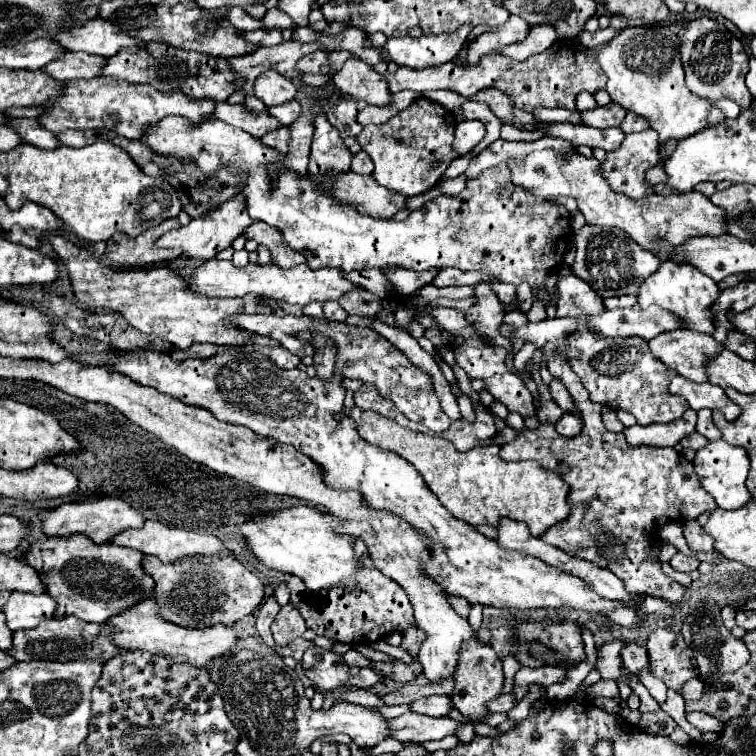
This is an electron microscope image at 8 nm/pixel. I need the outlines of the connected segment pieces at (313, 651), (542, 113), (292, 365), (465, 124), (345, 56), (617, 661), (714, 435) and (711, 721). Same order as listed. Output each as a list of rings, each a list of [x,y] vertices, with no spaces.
[[[310,647],[304,653],[300,665],[312,685],[324,693],[328,693],[328,689],[338,689],[338,685],[344,685],[346,679],[358,673],[358,667],[346,665],[340,655],[320,647]]]
[[[536,109],[534,115],[542,123],[582,123],[580,111],[568,111],[568,109]]]
[[[276,345],[274,353],[270,355],[270,359],[278,365],[278,367],[284,367],[284,369],[296,369],[300,365],[300,359],[296,355],[292,355],[290,351],[286,351],[284,347]]]
[[[462,121],[456,127],[456,139],[454,139],[454,147],[458,155],[464,155],[468,151],[472,151],[482,139],[484,139],[484,123],[480,121]]]
[[[332,51],[332,53],[330,53],[330,75],[338,73],[338,69],[342,69],[342,65],[344,65],[350,57],[356,57],[356,55],[352,55],[352,53],[348,53],[348,51]]]
[[[620,639],[612,641],[612,643],[606,643],[604,647],[598,649],[598,661],[596,661],[596,667],[598,671],[602,673],[602,679],[622,679],[622,681],[628,681],[624,675],[622,675],[622,659],[620,659],[620,647],[624,643]]]
[[[702,409],[702,411],[698,411],[696,431],[698,431],[700,435],[704,435],[708,441],[716,441],[716,439],[720,439],[720,431],[718,431],[716,425],[712,423],[712,411],[710,411],[710,409]]]
[[[688,713],[686,717],[688,717],[688,721],[690,721],[700,733],[708,733],[708,731],[712,731],[712,733],[722,733],[724,727],[726,727],[722,721],[718,721],[718,719],[712,717],[712,715],[706,715],[706,713]]]

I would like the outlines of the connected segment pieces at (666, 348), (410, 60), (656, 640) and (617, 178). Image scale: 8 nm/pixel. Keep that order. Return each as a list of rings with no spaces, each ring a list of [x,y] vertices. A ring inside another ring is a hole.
[[[686,329],[656,335],[648,345],[670,369],[696,383],[708,381],[708,373],[704,371],[706,363],[724,349],[724,343],[718,343],[714,337]]]
[[[462,25],[454,33],[446,35],[422,35],[422,37],[398,37],[388,39],[386,51],[394,63],[412,69],[434,67],[452,61],[468,39],[472,25]]]
[[[656,629],[650,633],[646,649],[652,673],[660,677],[670,689],[676,691],[688,679],[698,675],[692,649],[684,643],[680,633],[674,633],[672,629]]]
[[[648,129],[648,131],[642,131],[642,133],[628,135],[628,139],[616,151],[606,155],[606,159],[600,163],[600,167],[602,167],[604,179],[608,179],[608,183],[612,185],[610,187],[612,191],[622,193],[622,195],[632,197],[632,199],[642,199],[644,195],[652,195],[654,193],[654,185],[646,183],[646,171],[650,167],[656,167],[658,161],[660,161],[658,135],[656,135],[656,131]]]

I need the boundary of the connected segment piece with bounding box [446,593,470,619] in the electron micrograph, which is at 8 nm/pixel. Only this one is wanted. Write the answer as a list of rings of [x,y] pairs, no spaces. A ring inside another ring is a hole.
[[[446,593],[446,597],[448,597],[450,605],[454,607],[454,611],[456,611],[460,617],[468,619],[468,613],[470,613],[470,603],[468,603],[464,597],[456,597],[456,595],[448,595],[448,593]]]

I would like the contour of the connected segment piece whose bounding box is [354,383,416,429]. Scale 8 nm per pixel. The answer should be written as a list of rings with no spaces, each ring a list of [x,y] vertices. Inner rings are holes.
[[[364,383],[364,385],[354,393],[354,403],[356,403],[356,407],[360,407],[360,409],[364,409],[364,411],[376,411],[376,413],[380,413],[380,415],[384,415],[384,417],[388,417],[388,419],[392,419],[392,421],[396,421],[398,425],[404,425],[404,427],[408,427],[408,429],[414,429],[414,427],[416,427],[416,425],[414,425],[412,421],[408,421],[400,411],[396,411],[394,403],[388,403],[388,399],[384,399],[384,397],[376,391],[376,387],[372,387],[372,385],[368,385],[368,383]]]

